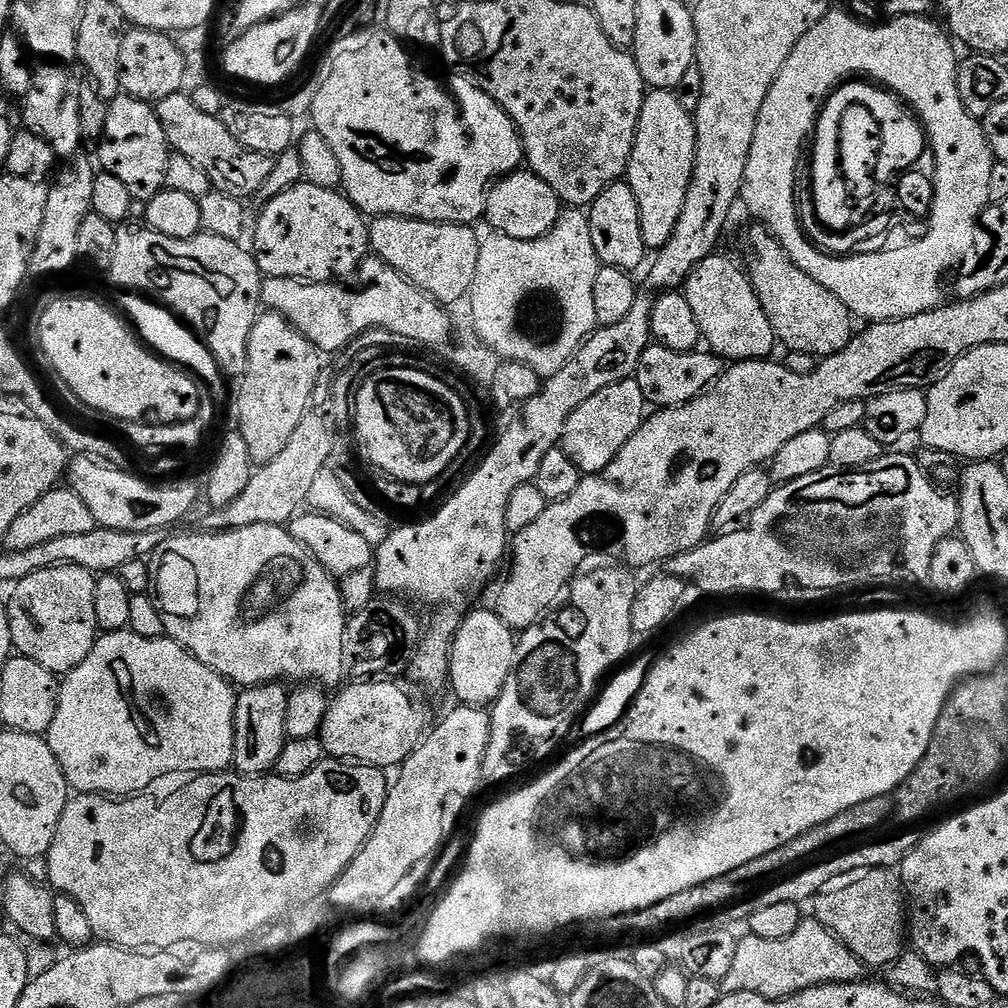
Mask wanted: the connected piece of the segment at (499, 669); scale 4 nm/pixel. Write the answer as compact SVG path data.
M471 611L465 615L452 641L452 656L448 659L450 689L461 705L470 708L484 708L495 705L502 694L512 669L518 663L518 640L495 611Z

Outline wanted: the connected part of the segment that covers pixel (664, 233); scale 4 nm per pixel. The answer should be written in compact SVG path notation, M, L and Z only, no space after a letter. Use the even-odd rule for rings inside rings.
M652 90L645 95L642 114L638 118L638 130L636 131L636 141L632 147L632 153L628 159L628 171L626 173L626 183L631 186L634 198L638 202L638 218L642 222L642 242L645 249L659 250L665 248L678 226L678 218L682 218L682 206L686 206L686 194L690 190L690 182L694 174L696 165L696 121L693 113L682 110L682 102L678 102L675 91L672 90Z

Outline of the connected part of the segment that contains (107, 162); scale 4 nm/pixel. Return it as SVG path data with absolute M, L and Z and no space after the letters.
M121 94L111 101L106 114L104 134L99 141L100 164L103 171L114 174L122 186L131 194L133 201L147 202L165 191L164 179L170 149L168 139L158 122L155 107L138 96Z

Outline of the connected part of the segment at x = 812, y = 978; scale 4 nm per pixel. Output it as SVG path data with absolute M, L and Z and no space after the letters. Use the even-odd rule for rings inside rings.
M813 918L801 919L798 930L790 938L767 940L751 934L737 939L730 974L722 982L725 993L749 992L767 1000L784 1000L807 988L820 984L854 984L866 972L862 964L843 941L837 939Z

